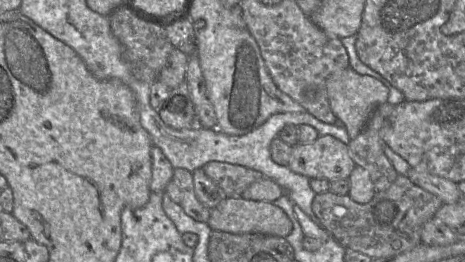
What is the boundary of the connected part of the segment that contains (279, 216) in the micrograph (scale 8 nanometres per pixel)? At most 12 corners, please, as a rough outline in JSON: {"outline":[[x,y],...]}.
{"outline":[[224,197],[212,230],[287,237],[293,228],[274,203]]}

